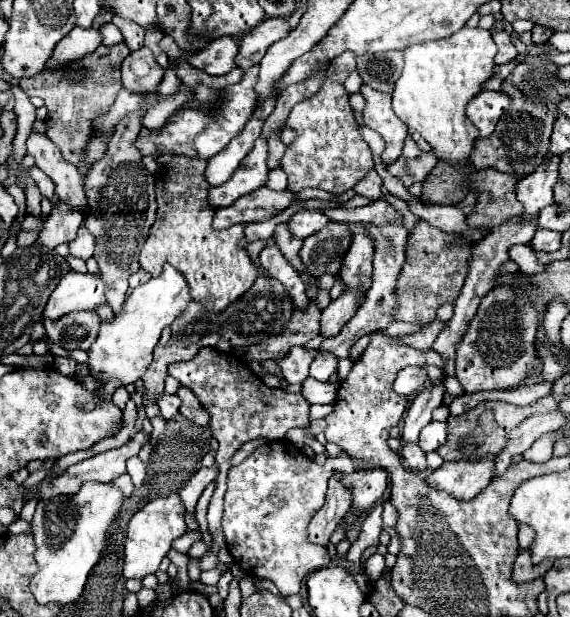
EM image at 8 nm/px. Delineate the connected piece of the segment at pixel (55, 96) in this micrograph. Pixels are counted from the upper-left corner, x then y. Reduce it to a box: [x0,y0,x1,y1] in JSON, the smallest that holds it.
[21,41,131,167]

